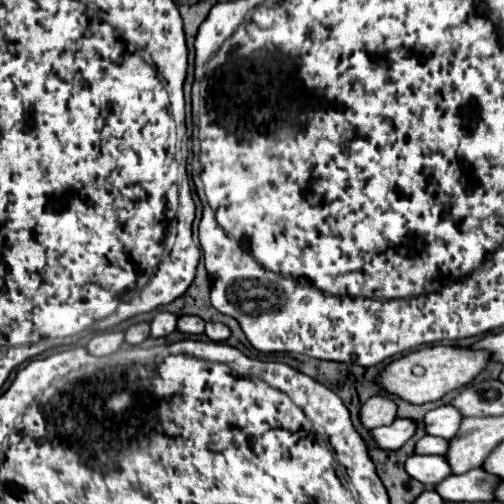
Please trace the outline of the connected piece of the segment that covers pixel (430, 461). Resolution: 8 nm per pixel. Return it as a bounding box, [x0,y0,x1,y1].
[404,455,452,487]

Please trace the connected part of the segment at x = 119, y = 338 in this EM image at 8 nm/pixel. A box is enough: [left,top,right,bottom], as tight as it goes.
[86,331,124,357]

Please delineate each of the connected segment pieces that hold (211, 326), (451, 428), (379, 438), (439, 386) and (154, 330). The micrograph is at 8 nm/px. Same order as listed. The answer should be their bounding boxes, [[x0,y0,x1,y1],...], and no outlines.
[[204,323,230,341],[422,405,462,439],[370,419,416,451],[374,345,490,403],[150,313,176,339]]

